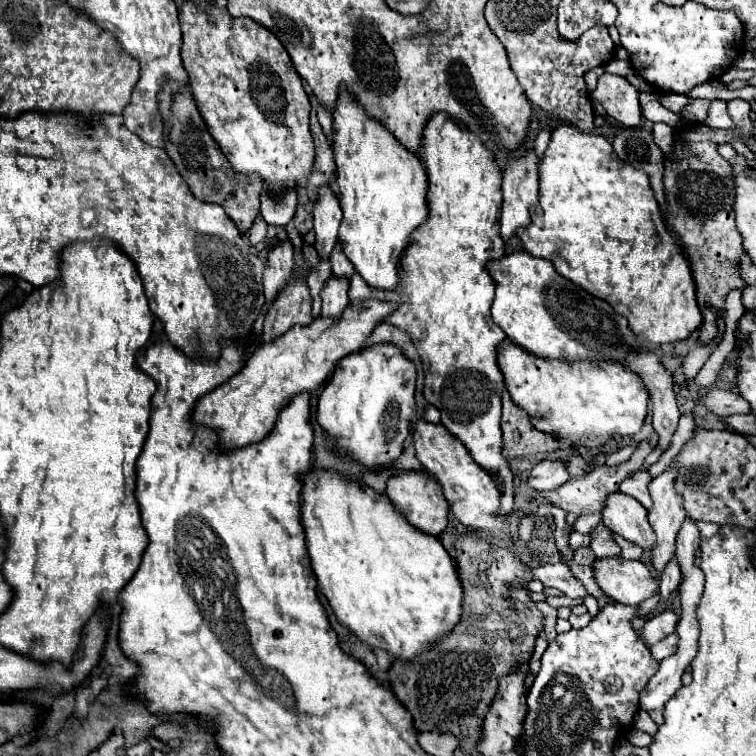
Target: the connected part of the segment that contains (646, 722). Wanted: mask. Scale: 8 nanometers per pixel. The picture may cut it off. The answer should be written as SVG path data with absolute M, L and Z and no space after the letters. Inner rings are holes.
M640 708L638 714L636 714L636 718L634 718L634 728L644 730L644 732L647 732L650 736L654 736L656 730L658 730L658 725L652 720L649 714L646 714L646 712Z

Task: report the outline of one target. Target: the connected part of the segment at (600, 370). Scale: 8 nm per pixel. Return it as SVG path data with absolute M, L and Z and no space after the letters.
M504 340L498 350L498 366L504 374L506 390L510 392L516 406L528 412L530 422L536 430L552 434L558 440L570 440L572 446L598 448L616 436L632 436L640 432L648 414L648 390L638 374L632 374L624 364L618 362L552 362L544 358L534 358L524 348L510 340Z

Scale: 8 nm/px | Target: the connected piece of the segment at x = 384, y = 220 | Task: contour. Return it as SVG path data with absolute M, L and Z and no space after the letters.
M342 88L336 108L334 108L334 158L338 166L338 190L340 190L340 206L344 212L340 224L340 244L344 246L346 258L354 264L356 272L364 278L364 282L372 288L396 290L400 286L400 260L402 252L408 248L410 234L428 220L428 180L422 162L410 154L378 120L366 116L362 106L354 102L348 92Z

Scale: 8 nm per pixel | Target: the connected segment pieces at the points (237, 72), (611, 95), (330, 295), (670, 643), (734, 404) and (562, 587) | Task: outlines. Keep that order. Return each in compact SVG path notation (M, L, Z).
M182 2L180 6L180 24L182 24L182 62L184 62L184 68L190 76L190 88L192 88L192 94L194 94L194 100L198 104L198 110L208 126L208 132L210 136L216 140L216 144L220 146L220 150L226 154L226 158L230 160L232 168L236 168L238 172L244 172L244 174L260 174L262 180L264 180L264 190L268 190L270 194L278 196L282 194L284 190L288 190L292 184L290 182L304 182L308 180L308 176L312 174L312 168L314 168L314 140L312 140L312 132L310 132L310 122L308 122L308 116L310 116L310 100L306 96L306 90L304 90L304 84L302 84L302 78L300 74L294 70L292 62L290 62L290 56L286 52L286 48L280 44L280 40L268 32L264 26L260 26L258 22L250 20L250 18L232 18L226 10L218 10L216 6L210 6L210 10L202 10L198 8L196 4L192 2Z
M604 72L598 78L598 86L592 92L592 98L596 98L606 108L608 116L626 126L638 126L642 120L638 90L622 76Z
M328 278L322 290L322 316L330 320L338 320L342 312L348 308L348 286L346 278Z
M674 632L674 634L670 634L670 636L666 636L664 640L660 640L660 642L656 642L654 646L650 646L650 654L654 656L654 660L658 660L658 662L662 662L664 658L668 658L668 656L672 656L672 654L676 654L676 646L678 646L678 634Z
M714 388L706 396L704 404L718 418L728 418L728 416L734 416L734 414L750 414L752 412L750 404L740 394L738 392L730 392L730 390Z
M544 564L536 570L532 570L532 578L540 580L548 588L558 588L568 598L588 596L584 586L572 576L572 572L566 564Z

